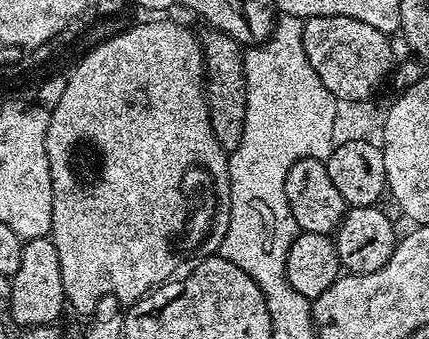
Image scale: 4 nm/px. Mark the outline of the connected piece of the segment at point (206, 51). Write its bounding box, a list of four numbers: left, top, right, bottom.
[200,30,245,149]

